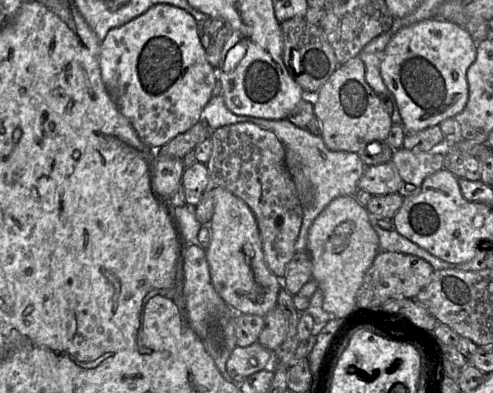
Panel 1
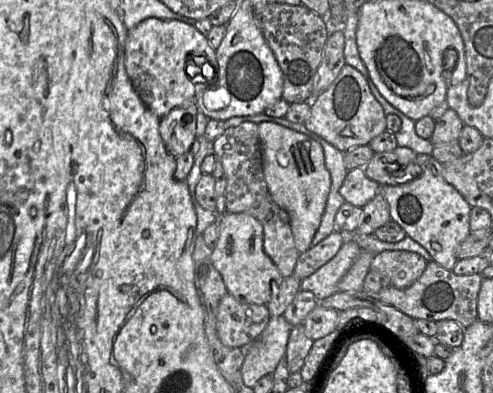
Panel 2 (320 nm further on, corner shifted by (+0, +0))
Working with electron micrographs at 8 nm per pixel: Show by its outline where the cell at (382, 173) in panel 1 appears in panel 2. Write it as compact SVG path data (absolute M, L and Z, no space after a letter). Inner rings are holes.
M354 168L347 172L339 192L346 203L363 208L380 192L380 187L380 184L366 176L363 168Z

